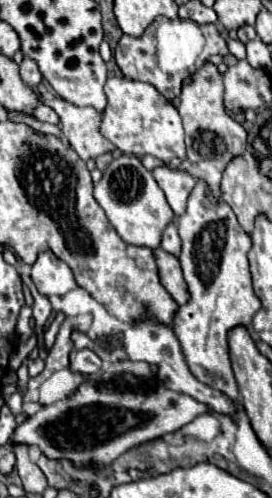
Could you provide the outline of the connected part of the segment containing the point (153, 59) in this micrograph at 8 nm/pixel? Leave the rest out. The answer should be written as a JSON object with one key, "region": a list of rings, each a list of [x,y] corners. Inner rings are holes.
{"region":[[[158,17],[144,31],[142,37],[122,35],[122,39],[118,41],[114,57],[116,57],[116,63],[118,63],[120,71],[128,79],[146,81],[146,83],[154,85],[164,97],[168,97],[172,101],[174,97],[180,95],[184,77],[194,73],[196,69],[200,69],[204,65],[206,57],[210,57],[210,55],[222,55],[222,57],[230,55],[228,45],[220,37],[216,25],[210,23],[210,25],[194,27],[192,21]]]}

